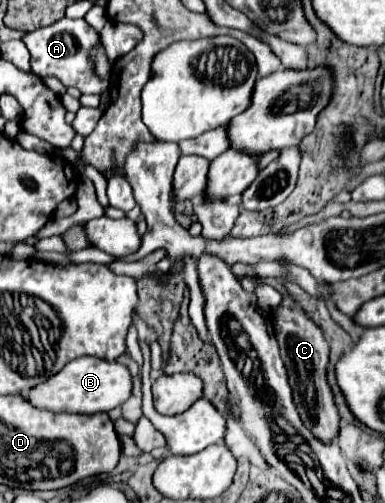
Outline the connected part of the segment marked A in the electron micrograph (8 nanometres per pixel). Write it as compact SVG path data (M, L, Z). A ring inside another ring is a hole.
M62 18L58 22L54 22L52 26L46 28L38 28L30 34L26 34L22 38L30 50L30 66L32 72L38 74L40 78L48 78L54 76L58 78L66 88L74 86L78 88L82 94L102 94L104 90L108 90L110 80L104 80L96 74L94 70L94 60L90 58L92 48L100 42L98 32L94 28L90 28L82 18L80 20L68 20Z

